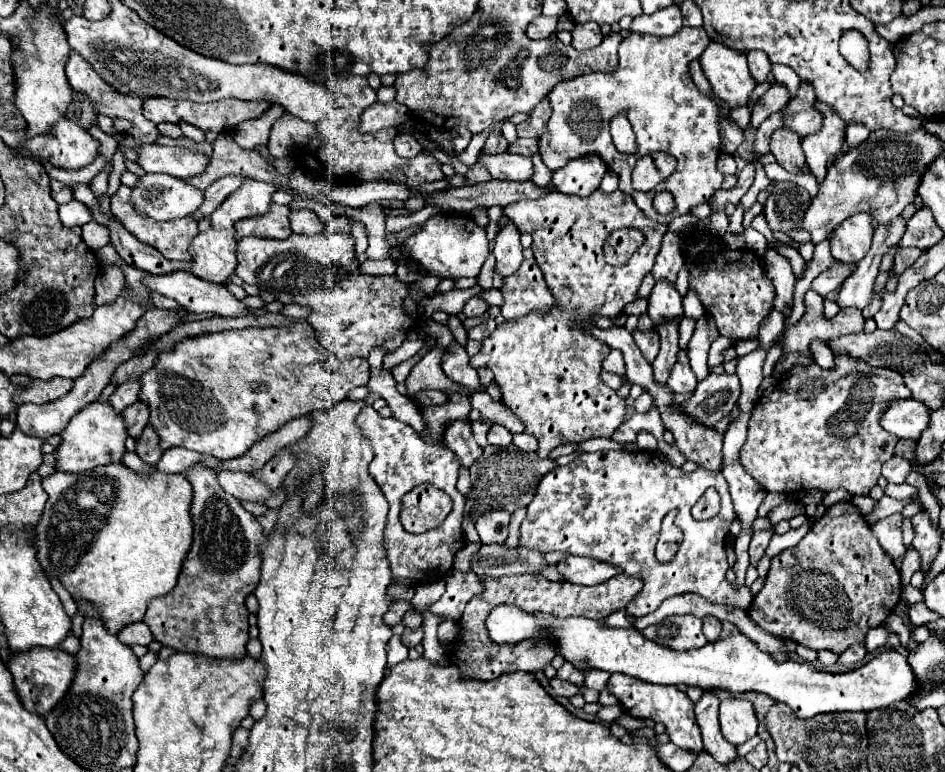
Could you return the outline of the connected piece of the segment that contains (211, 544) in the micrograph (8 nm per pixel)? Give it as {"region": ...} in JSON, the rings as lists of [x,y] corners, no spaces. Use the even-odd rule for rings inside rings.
{"region":[[[197,462],[187,470],[187,478],[193,486],[193,546],[183,562],[175,590],[151,600],[143,622],[163,646],[211,658],[241,660],[247,654],[245,644],[249,640],[249,610],[245,598],[253,594],[259,584],[259,544],[265,542],[267,534],[235,496],[219,488],[215,468]]]}

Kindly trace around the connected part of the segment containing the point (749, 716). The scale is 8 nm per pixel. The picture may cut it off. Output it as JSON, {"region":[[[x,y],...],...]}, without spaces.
{"region":[[[727,698],[719,706],[719,722],[723,736],[733,744],[739,746],[751,736],[757,734],[757,714],[749,700],[745,698]]]}

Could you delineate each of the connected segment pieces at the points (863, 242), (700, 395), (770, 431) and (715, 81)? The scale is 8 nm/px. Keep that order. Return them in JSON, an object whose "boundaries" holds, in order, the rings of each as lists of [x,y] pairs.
{"boundaries":[[[[860,212],[835,228],[829,238],[833,258],[841,260],[842,263],[857,263],[864,258],[870,249],[874,234],[871,223],[870,214]]],[[[709,374],[699,382],[695,392],[687,400],[675,404],[675,412],[683,412],[699,424],[713,428],[725,414],[733,410],[739,398],[739,390],[741,388],[735,374]]],[[[835,356],[835,366],[831,370],[819,368],[815,360],[809,366],[797,364],[783,376],[775,390],[761,396],[753,408],[749,420],[747,442],[741,448],[741,464],[747,474],[755,476],[767,492],[809,492],[821,490],[829,492],[835,488],[845,488],[851,494],[869,496],[871,488],[881,476],[881,466],[895,456],[895,436],[891,436],[879,424],[879,416],[891,406],[891,400],[909,398],[911,392],[903,384],[899,372],[889,368],[871,368],[863,360],[851,360],[851,356]]],[[[711,42],[701,54],[701,66],[713,86],[715,96],[727,102],[731,110],[749,106],[749,98],[757,82],[749,74],[743,52],[735,52],[723,44]]]]}

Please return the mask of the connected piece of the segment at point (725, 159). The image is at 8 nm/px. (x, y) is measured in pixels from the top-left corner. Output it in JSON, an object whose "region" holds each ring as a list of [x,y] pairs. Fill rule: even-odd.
{"region":[[[721,152],[721,154],[719,154],[717,168],[719,168],[719,172],[721,172],[721,174],[735,174],[735,172],[737,172],[737,166],[735,166],[733,156],[729,156],[729,154],[725,154],[725,152]]]}

